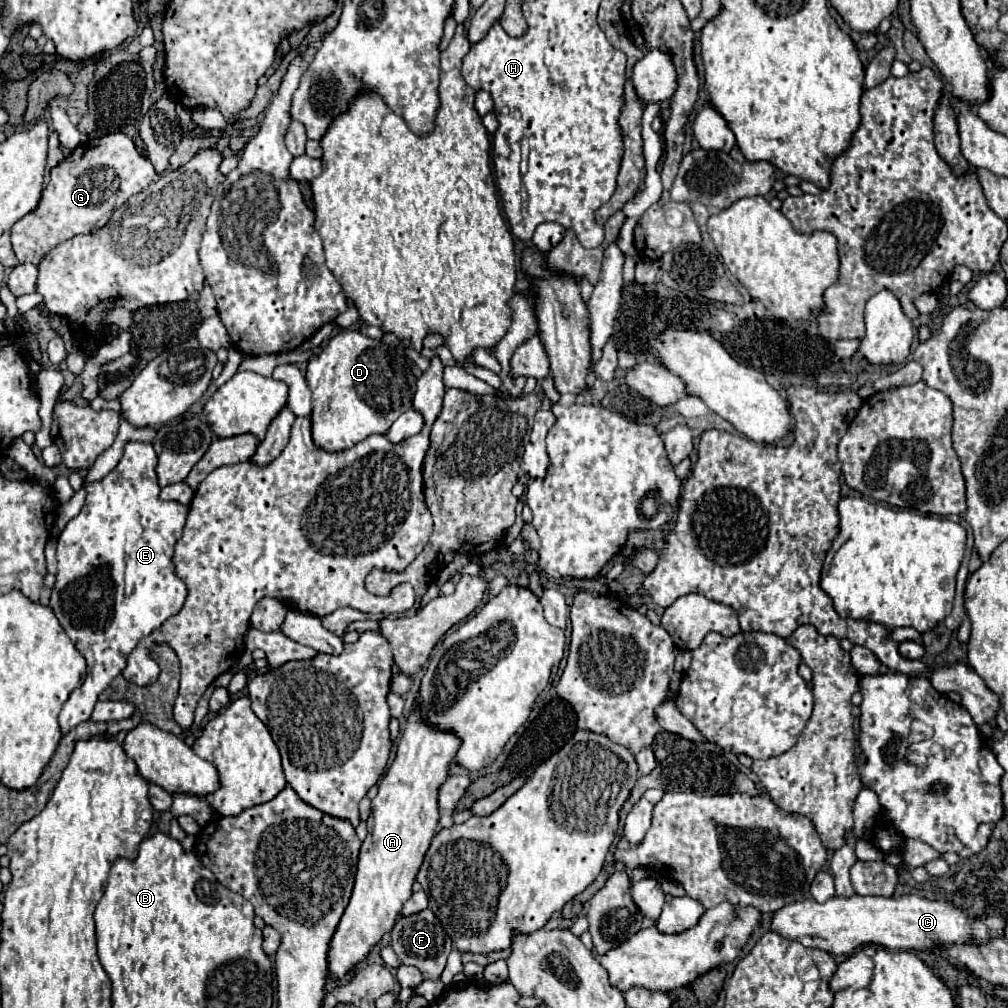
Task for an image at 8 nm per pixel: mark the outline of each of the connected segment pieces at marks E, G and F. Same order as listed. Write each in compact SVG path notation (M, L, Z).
M126 444L124 456L118 466L100 482L92 482L86 486L88 496L82 512L74 516L58 536L58 572L50 596L50 606L58 616L62 628L68 632L68 636L88 662L88 676L84 684L70 692L70 698L64 702L58 716L62 734L68 734L74 726L90 718L98 696L124 670L128 654L134 650L140 638L148 636L166 618L180 612L186 600L188 590L186 584L178 576L174 576L172 554L174 544L182 536L188 506L180 502L162 502L158 498L160 486L154 470L156 462L158 458L152 444Z
M122 132L108 134L108 136L102 136L102 138L94 138L94 140L88 140L88 142L80 144L78 148L72 150L70 156L66 156L58 166L54 166L50 170L50 182L42 190L42 198L40 198L38 208L28 212L24 218L20 218L12 226L10 240L12 240L12 246L14 246L16 258L20 262L30 262L30 264L38 266L42 262L42 258L54 246L58 246L58 244L62 244L62 242L78 236L78 234L88 234L88 232L100 230L110 220L110 216L116 208L120 208L132 194L148 188L158 178L160 176L156 174L152 162L146 156L142 156L136 150L134 142Z
M430 908L418 912L418 914L412 914L412 916L406 916L406 918L398 918L392 932L392 948L396 952L396 956L404 962L404 964L412 964L416 966L422 973L425 980L438 980L444 966L446 966L446 958L452 950L452 942L448 938L448 934L444 932L444 928L440 926L438 918L432 914Z

